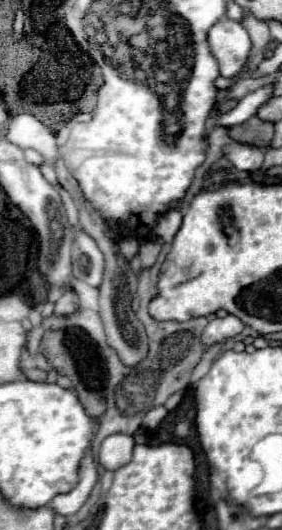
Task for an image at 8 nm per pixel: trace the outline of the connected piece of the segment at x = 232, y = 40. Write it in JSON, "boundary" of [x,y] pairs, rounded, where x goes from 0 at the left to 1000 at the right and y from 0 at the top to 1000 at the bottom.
{"boundary":[[[809,32],[780,36],[738,58],[738,81],[752,104],[773,111],[780,142],[801,149],[830,149],[865,126],[894,92],[894,77],[858,43],[823,40]]]}

